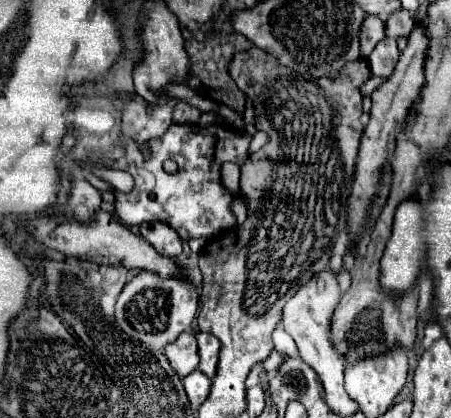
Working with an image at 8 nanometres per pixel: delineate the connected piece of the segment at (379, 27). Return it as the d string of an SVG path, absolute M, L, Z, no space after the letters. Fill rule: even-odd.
M366 16L360 26L360 54L366 58L384 38L384 22L378 16Z

